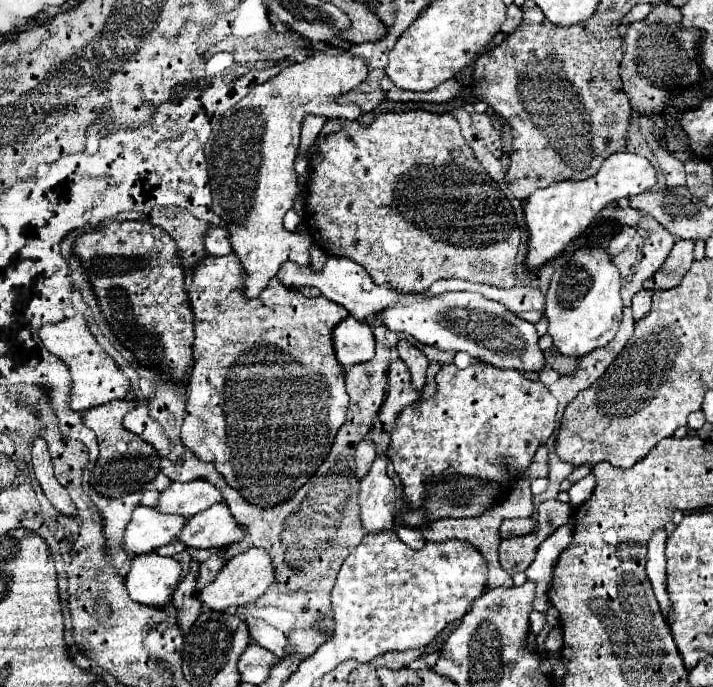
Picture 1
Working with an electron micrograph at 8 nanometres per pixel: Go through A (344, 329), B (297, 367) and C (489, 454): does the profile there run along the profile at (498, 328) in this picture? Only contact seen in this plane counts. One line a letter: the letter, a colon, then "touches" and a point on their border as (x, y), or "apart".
A: touches (357, 318)
B: touches (336, 302)
C: touches (501, 367)

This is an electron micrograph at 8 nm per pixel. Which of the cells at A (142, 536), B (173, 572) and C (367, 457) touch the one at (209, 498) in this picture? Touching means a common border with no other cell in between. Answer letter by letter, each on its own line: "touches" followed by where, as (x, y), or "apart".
A: touches (170, 514)
B: apart
C: apart

